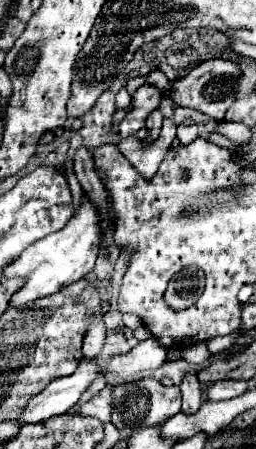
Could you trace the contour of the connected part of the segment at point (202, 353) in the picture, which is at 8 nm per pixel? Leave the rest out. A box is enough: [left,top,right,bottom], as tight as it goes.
[181,344,209,368]

